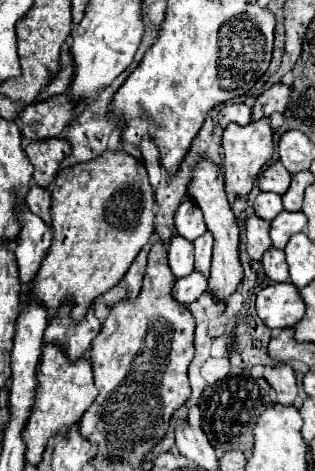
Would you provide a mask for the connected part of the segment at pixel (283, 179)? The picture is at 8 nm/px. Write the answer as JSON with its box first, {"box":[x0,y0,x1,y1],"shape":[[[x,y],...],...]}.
{"box":[259,161,291,195],"shape":[[[279,161],[269,165],[259,175],[259,189],[261,191],[273,191],[273,193],[285,195],[285,191],[289,189],[289,183],[291,183],[291,173],[287,169],[283,169],[283,165],[279,165]]]}

